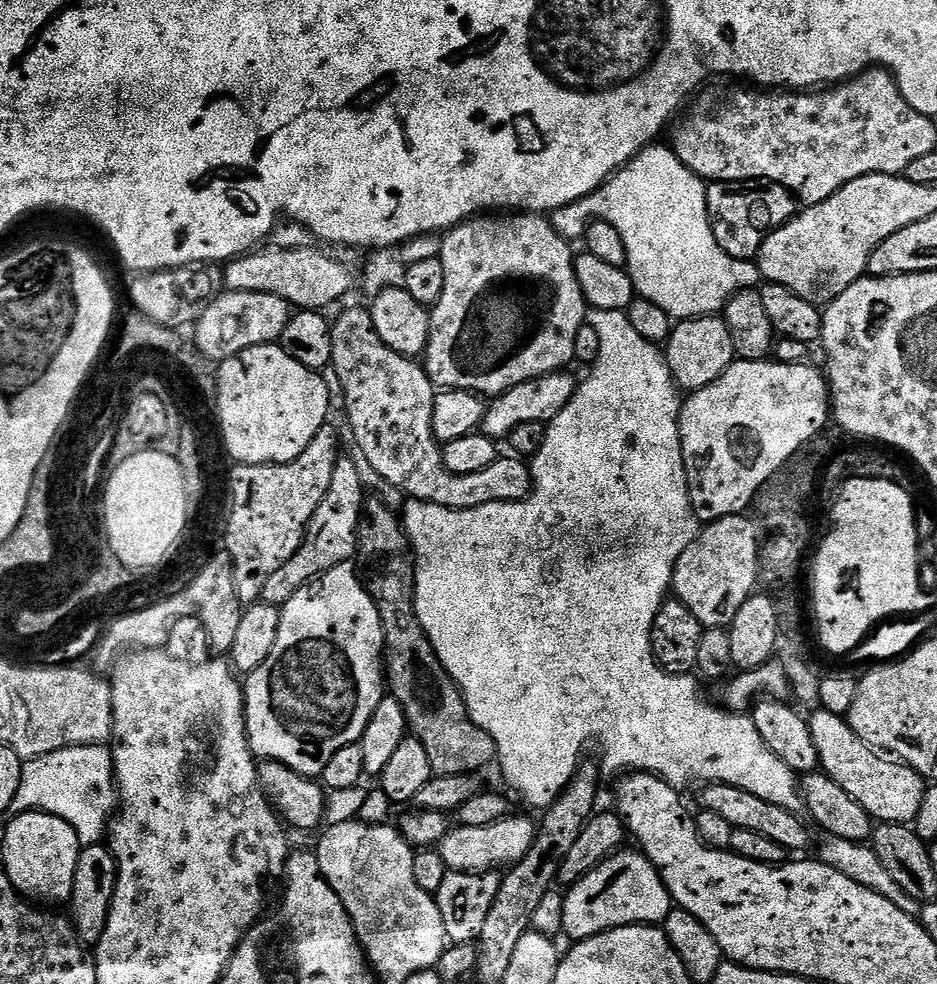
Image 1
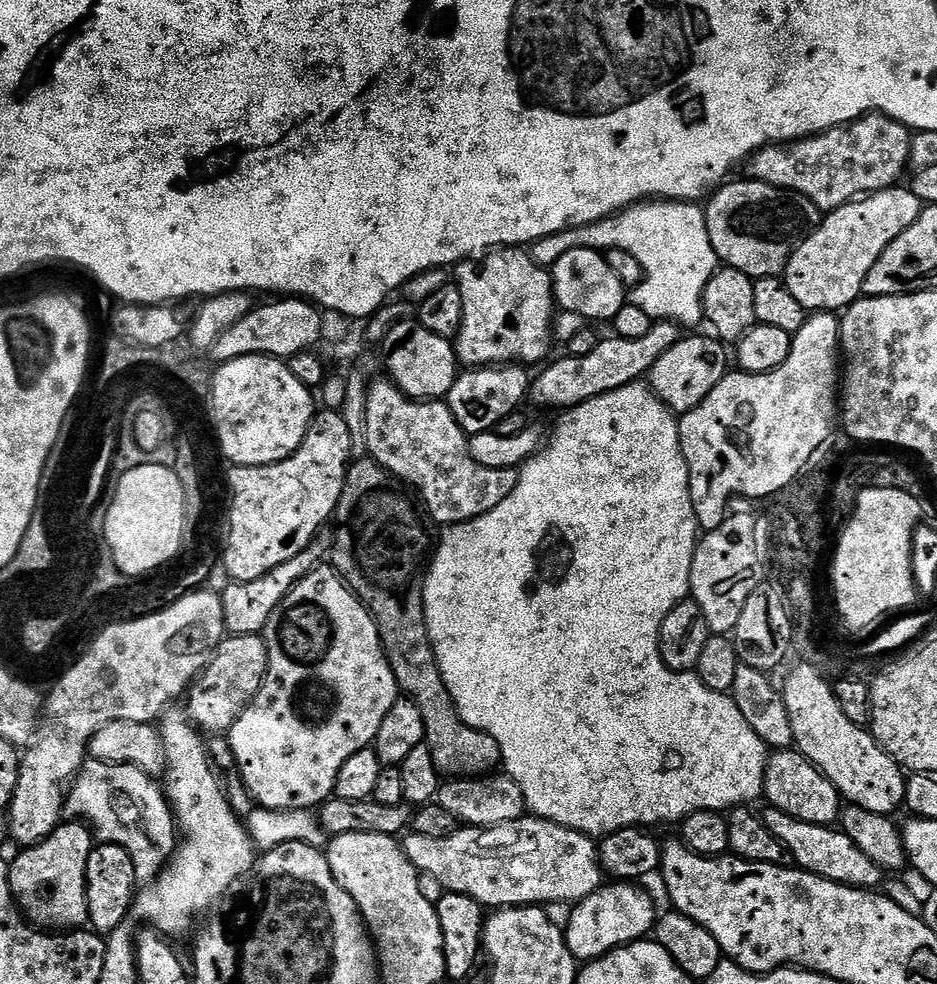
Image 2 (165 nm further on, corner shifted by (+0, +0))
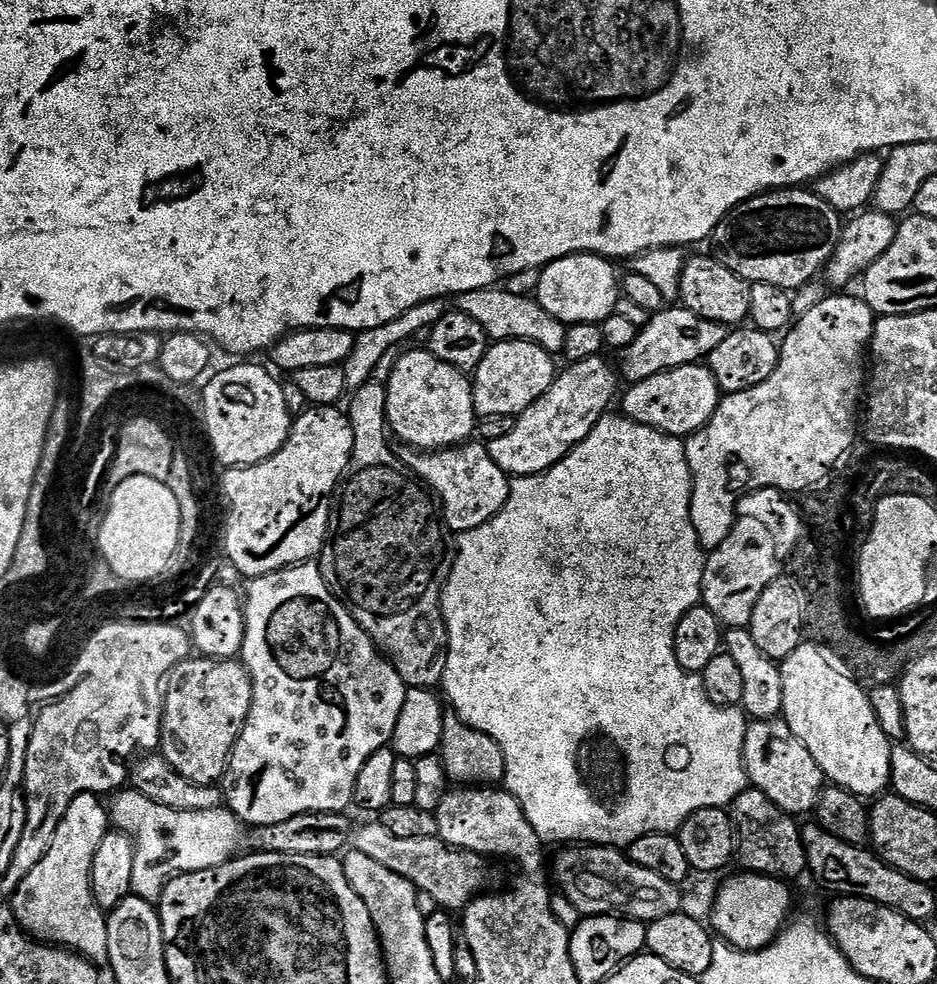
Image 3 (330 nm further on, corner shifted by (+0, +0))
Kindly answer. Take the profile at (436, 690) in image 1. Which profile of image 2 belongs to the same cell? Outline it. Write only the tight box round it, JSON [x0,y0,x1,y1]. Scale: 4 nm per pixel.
[330,458,502,778]

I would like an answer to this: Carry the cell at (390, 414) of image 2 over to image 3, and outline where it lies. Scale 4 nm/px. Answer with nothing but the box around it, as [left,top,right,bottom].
[398,442,510,534]

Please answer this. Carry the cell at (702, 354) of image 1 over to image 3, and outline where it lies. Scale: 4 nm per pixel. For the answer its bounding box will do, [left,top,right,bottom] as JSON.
[623,363,722,438]

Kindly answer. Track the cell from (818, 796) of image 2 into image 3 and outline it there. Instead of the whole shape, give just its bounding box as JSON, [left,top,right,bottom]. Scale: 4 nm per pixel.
[744,718,826,818]

